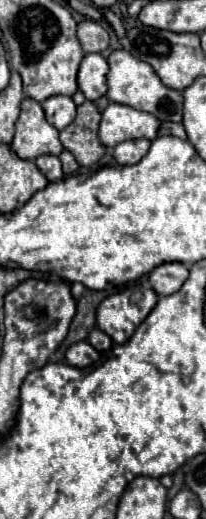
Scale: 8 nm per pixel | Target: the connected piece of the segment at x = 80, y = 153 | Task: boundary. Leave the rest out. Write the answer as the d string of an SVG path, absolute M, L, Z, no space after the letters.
M85 102L77 108L77 118L61 130L61 144L69 150L81 166L91 166L105 156L107 148L99 140L101 112L93 102Z

